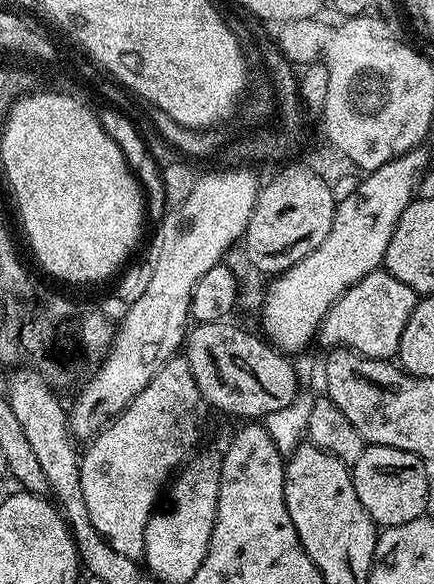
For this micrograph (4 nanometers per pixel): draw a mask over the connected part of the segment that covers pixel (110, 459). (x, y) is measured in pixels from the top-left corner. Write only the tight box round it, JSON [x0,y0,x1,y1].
[80,356,207,559]

